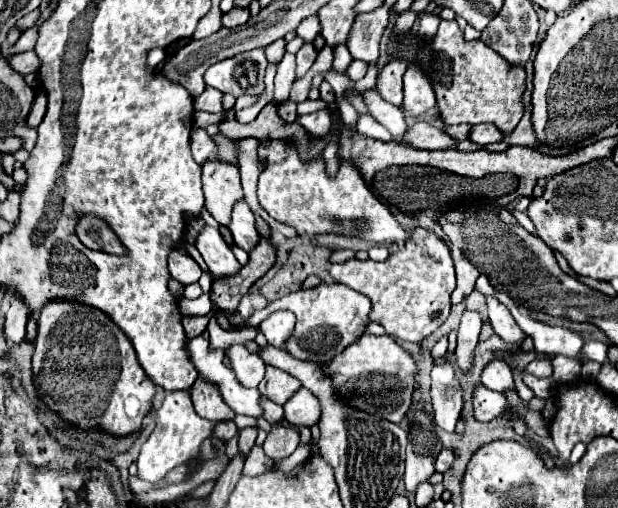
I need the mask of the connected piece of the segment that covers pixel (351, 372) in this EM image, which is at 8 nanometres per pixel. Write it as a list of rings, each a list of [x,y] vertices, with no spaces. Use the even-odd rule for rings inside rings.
[[[365,332],[331,362],[327,362],[323,370],[333,382],[335,396],[341,396],[341,402],[355,410],[389,422],[401,422],[409,410],[417,368],[411,354],[407,354],[391,336],[373,336]]]

